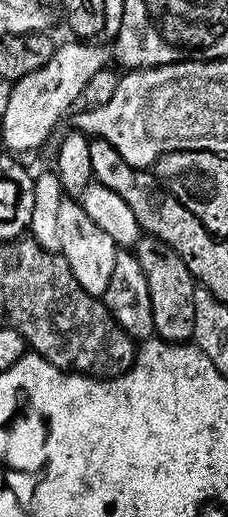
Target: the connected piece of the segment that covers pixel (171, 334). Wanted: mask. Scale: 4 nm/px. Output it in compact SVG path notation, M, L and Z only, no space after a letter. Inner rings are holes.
M144 235L137 245L137 255L145 270L145 278L149 278L149 294L153 294L153 320L160 340L170 344L185 344L194 341L195 323L197 322L197 298L195 289L197 281L189 266L165 242L155 236Z

